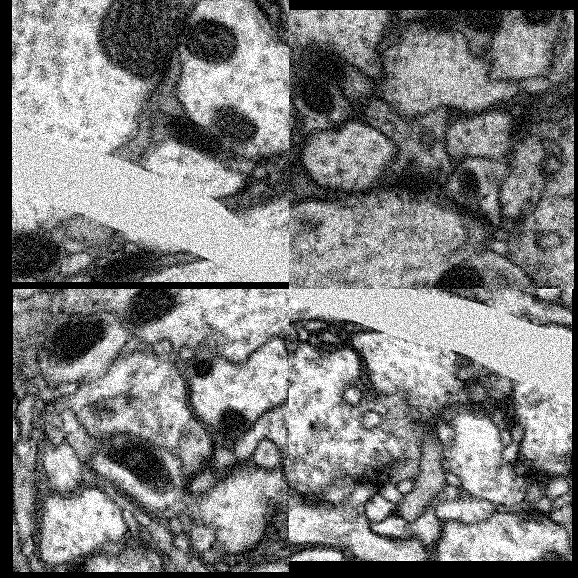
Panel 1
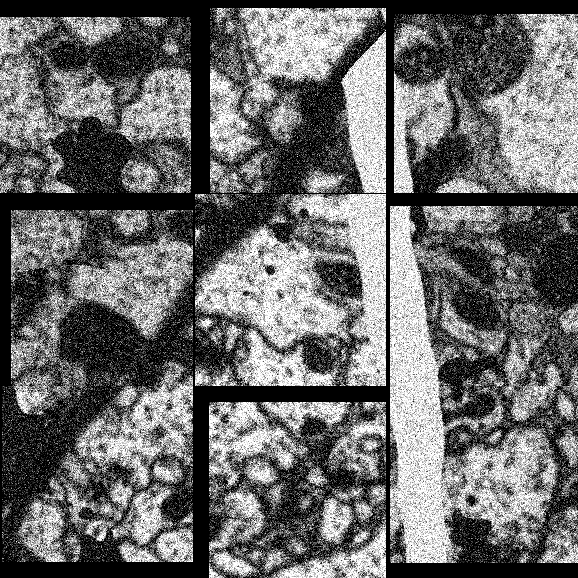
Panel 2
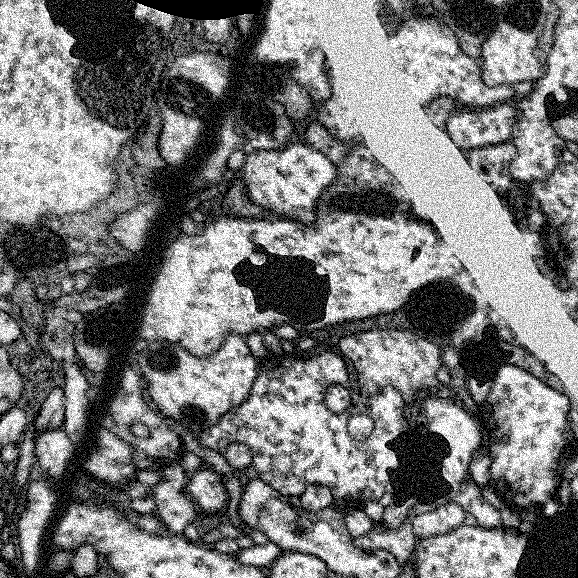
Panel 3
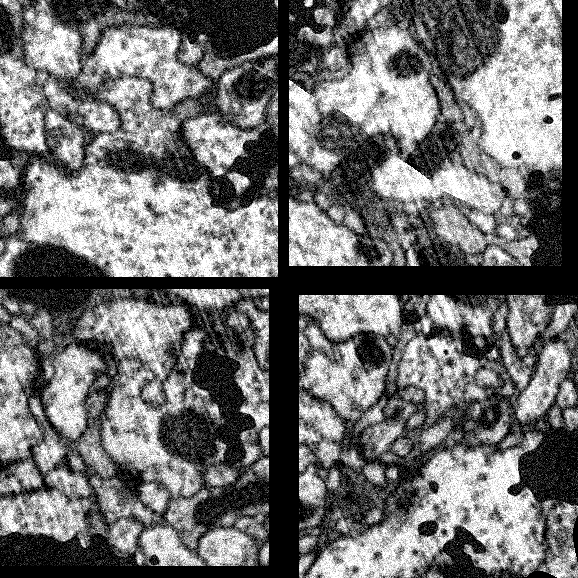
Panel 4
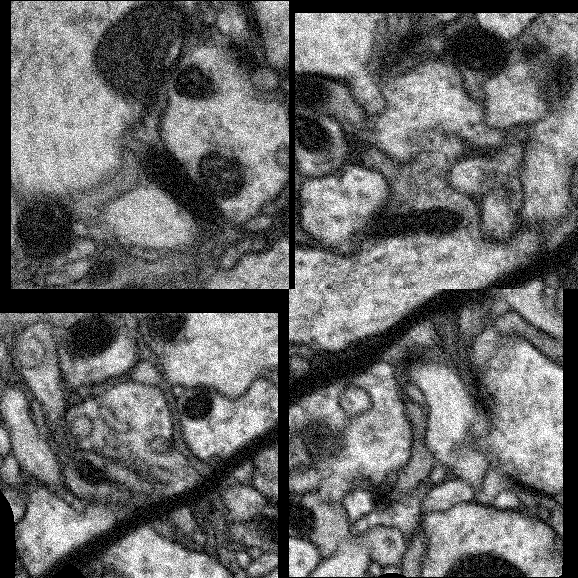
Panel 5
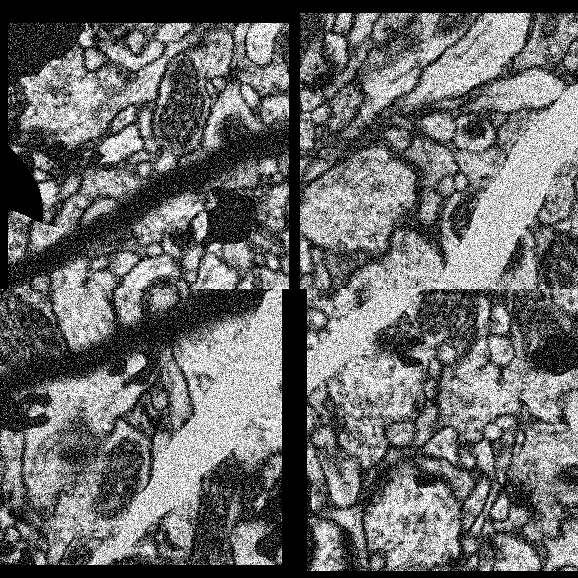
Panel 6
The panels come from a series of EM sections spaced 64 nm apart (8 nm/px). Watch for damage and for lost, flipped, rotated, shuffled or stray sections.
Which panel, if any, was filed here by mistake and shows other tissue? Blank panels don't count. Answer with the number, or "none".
6

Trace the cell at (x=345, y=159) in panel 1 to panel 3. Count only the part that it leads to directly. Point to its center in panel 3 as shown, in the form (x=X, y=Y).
(x=285, y=183)

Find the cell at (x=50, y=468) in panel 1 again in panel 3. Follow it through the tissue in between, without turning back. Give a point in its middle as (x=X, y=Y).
(x=56, y=455)

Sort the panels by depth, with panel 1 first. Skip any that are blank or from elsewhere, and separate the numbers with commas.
1, 3, 2, 5, 4

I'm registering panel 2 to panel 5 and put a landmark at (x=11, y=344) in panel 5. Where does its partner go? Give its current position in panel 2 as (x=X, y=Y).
(x=550, y=317)

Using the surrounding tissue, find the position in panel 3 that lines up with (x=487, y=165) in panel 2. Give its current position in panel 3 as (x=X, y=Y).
(x=121, y=189)

